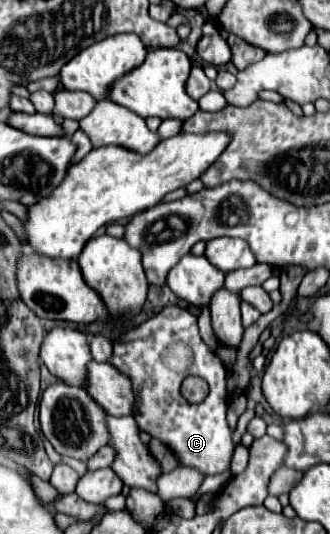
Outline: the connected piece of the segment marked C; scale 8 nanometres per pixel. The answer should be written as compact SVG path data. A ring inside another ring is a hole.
M165 306L159 314L131 330L131 340L115 340L111 364L123 374L127 374L133 382L133 392L137 400L135 420L139 428L149 432L153 438L163 440L179 456L181 466L199 468L205 476L229 470L235 446L225 420L227 370L223 362L217 358L217 354L213 354L201 340L197 330L197 318L191 312L187 312L181 306ZM171 342L185 342L195 352L195 362L185 374L175 374L161 360L161 352ZM189 374L199 376L209 384L209 394L205 402L191 404L181 396L181 382Z

